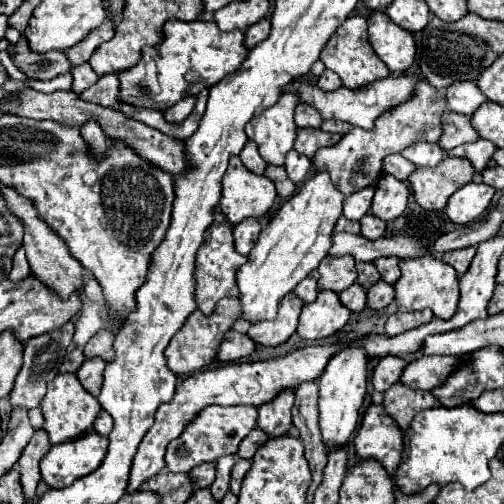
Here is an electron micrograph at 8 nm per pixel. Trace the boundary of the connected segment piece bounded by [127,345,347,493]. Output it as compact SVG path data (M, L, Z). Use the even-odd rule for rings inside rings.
M313 345L313 347L303 347L297 349L285 357L277 357L277 359L269 359L269 361L255 361L255 363L231 363L225 367L217 367L217 369L207 369L207 371L199 371L189 375L187 379L183 379L179 383L179 387L175 389L175 395L171 399L171 403L163 403L163 407L159 407L159 411L155 413L155 423L149 427L147 435L143 437L137 455L133 459L133 467L131 467L131 479L129 479L129 493L139 491L139 485L155 475L159 475L165 469L165 451L169 441L173 441L175 437L179 437L183 433L183 429L195 419L195 415L209 407L209 405L263 405L269 403L271 399L275 399L281 391L295 391L299 387L299 383L305 381L317 381L319 375L323 373L327 361L339 353L339 349L343 349L347 345Z

